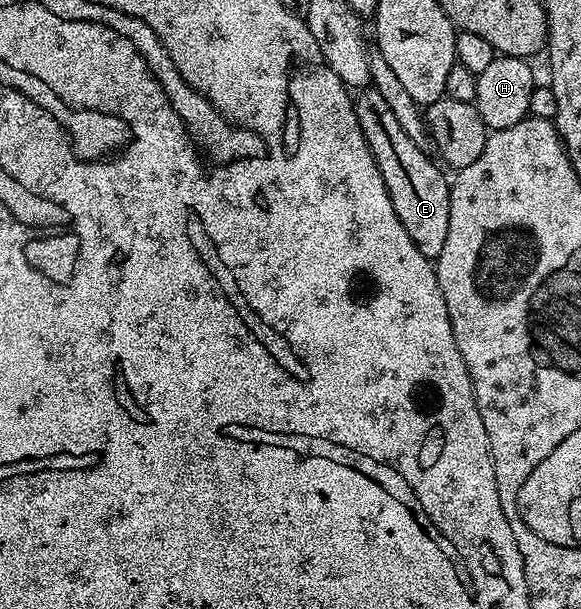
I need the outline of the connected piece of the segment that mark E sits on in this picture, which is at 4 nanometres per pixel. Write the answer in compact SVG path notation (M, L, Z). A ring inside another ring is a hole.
M371 86L361 89L353 97L353 102L356 118L360 122L364 138L372 150L374 161L384 178L384 186L388 190L392 206L396 210L404 230L408 230L412 242L416 242L420 254L436 258L440 254L440 250L444 250L444 241L448 239L448 210L450 209L450 184L448 180L442 177L441 170L422 153L423 149L420 145L412 142L412 138L408 138L408 134L404 134L400 122L396 122L396 114L392 114L388 102L375 88Z

